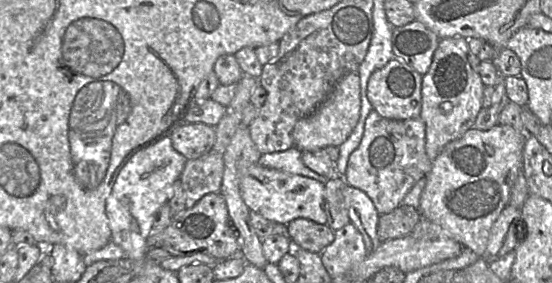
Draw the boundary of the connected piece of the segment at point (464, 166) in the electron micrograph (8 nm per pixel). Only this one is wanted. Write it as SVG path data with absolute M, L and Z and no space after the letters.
M498 124L490 130L468 130L461 138L447 144L432 162L426 175L426 185L420 197L418 211L422 217L441 227L464 248L482 257L491 227L502 210L508 205L512 186L522 170L522 153L526 133L508 125Z

